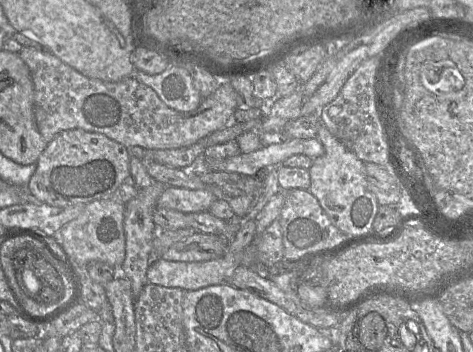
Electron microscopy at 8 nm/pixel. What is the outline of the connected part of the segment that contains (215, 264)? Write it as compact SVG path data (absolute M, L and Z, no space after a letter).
M248 221L229 243L226 253L215 260L197 262L175 262L158 259L147 269L148 283L170 288L181 288L184 291L199 290L212 285L225 283L231 277L234 269L240 265L242 252L256 236L256 221Z

